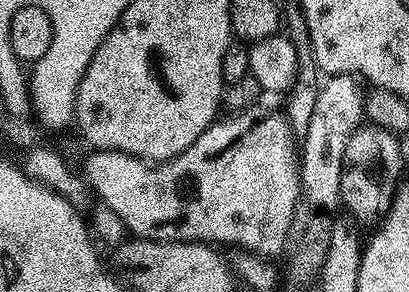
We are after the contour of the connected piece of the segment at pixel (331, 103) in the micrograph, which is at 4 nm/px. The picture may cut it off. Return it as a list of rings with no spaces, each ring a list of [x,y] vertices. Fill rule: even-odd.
[[[355,75],[324,78],[316,90],[313,117],[309,117],[309,129],[301,137],[299,156],[299,186],[304,204],[308,203],[319,211],[331,211],[330,213],[340,210],[345,145],[349,143],[351,134],[364,122],[364,96],[364,84]]]

